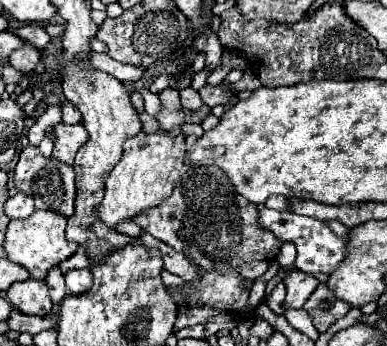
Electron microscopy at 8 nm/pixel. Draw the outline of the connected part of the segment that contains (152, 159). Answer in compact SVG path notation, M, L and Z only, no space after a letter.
M141 131L133 139L125 141L123 157L107 177L105 197L97 207L97 217L107 227L115 227L119 221L131 219L141 211L155 207L155 203L161 203L165 197L169 197L169 191L173 191L177 179L181 177L181 171L187 167L191 165L185 159L183 133L171 137L165 131L155 131L155 133Z

